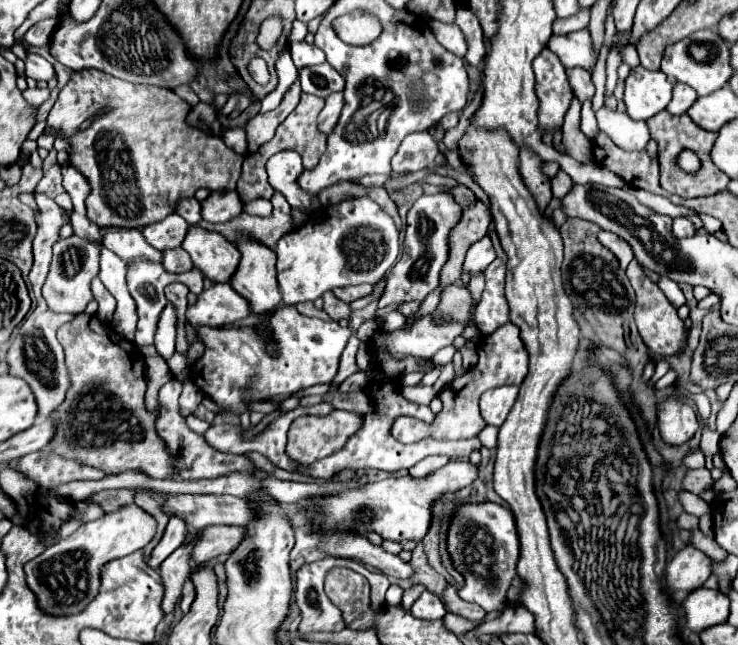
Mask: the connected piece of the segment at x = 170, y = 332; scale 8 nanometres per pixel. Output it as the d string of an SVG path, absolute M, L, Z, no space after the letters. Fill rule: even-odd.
M167 304L167 308L163 310L163 314L159 318L159 326L157 326L157 334L155 334L155 348L163 360L169 360L171 352L175 352L175 334L177 334L175 322L177 322L175 308L171 304Z

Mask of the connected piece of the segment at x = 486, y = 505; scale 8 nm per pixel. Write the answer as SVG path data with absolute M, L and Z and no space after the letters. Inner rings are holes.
M467 502L457 506L447 528L447 552L453 568L465 578L459 598L481 606L485 612L507 606L507 588L511 588L517 578L515 564L519 558L519 538L509 508L495 502Z

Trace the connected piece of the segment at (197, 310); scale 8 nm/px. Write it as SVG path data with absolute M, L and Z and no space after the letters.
M213 284L211 288L203 290L199 296L197 296L197 302L191 304L187 308L187 322L197 330L201 326L221 326L221 324L231 324L231 322L237 322L245 316L249 316L249 302L239 296L229 284Z

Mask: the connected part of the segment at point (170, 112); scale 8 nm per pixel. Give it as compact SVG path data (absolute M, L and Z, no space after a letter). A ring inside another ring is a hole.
M93 68L79 70L71 76L69 84L59 92L59 98L47 116L47 126L61 130L61 134L67 138L69 164L77 168L91 186L91 194L87 196L87 216L91 222L99 224L101 228L145 228L147 224L159 222L173 214L177 200L193 197L197 188L235 190L245 156L227 148L221 138L189 126L185 120L189 110L191 106L169 88L131 84ZM103 106L111 106L113 110L93 122L89 128L79 130L89 114L97 112Z

